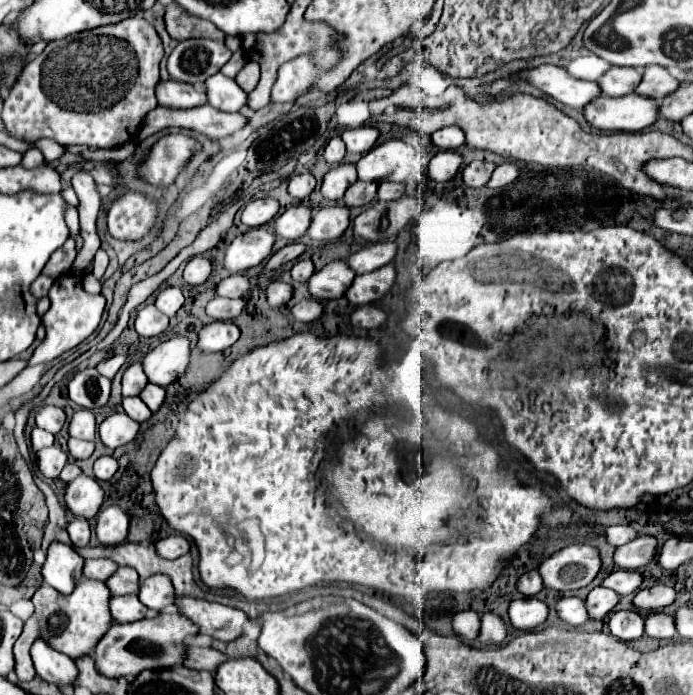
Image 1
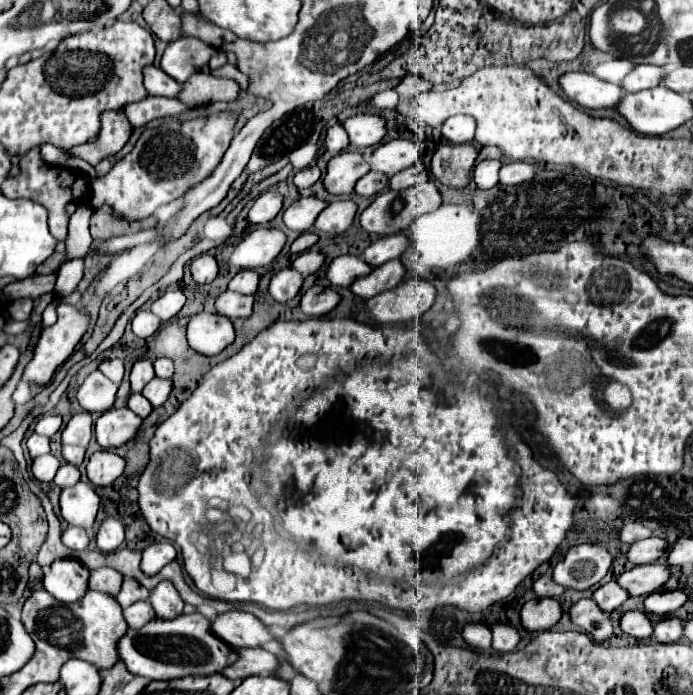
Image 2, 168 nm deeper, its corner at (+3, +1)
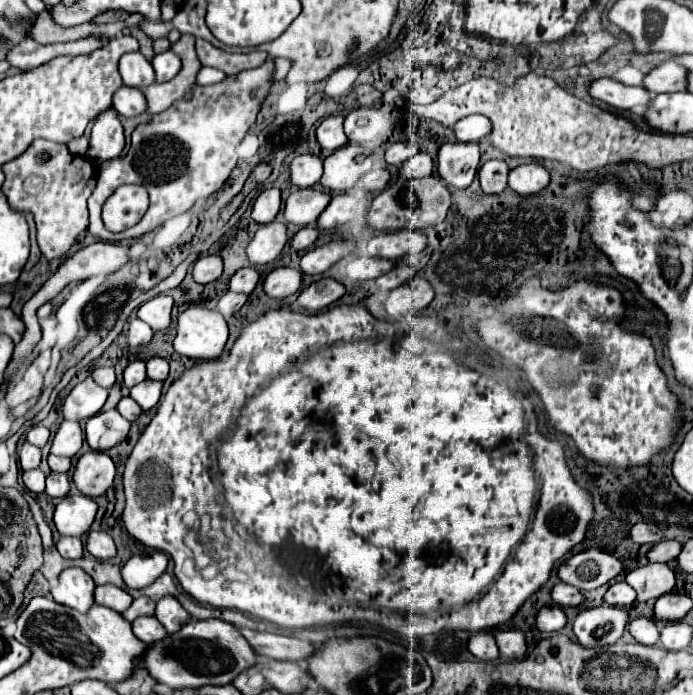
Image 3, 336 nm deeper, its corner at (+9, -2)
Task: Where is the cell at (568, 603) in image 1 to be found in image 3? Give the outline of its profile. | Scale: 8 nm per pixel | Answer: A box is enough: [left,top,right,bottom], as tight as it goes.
[573,605,627,647]

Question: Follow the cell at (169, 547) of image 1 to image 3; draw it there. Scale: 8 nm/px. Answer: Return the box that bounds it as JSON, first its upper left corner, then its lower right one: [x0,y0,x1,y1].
[121,551,167,589]

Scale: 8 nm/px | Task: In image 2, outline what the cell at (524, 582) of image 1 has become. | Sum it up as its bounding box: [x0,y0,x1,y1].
[533,576,565,598]

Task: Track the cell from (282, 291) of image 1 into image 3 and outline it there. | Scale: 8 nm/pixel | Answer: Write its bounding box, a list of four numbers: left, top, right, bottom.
[263,267,301,299]

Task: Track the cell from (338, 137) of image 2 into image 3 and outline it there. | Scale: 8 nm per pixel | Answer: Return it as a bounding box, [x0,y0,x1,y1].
[317,115,347,151]

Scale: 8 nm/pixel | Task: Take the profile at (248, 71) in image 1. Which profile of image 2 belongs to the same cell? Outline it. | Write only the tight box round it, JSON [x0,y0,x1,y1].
[179,72,239,108]

